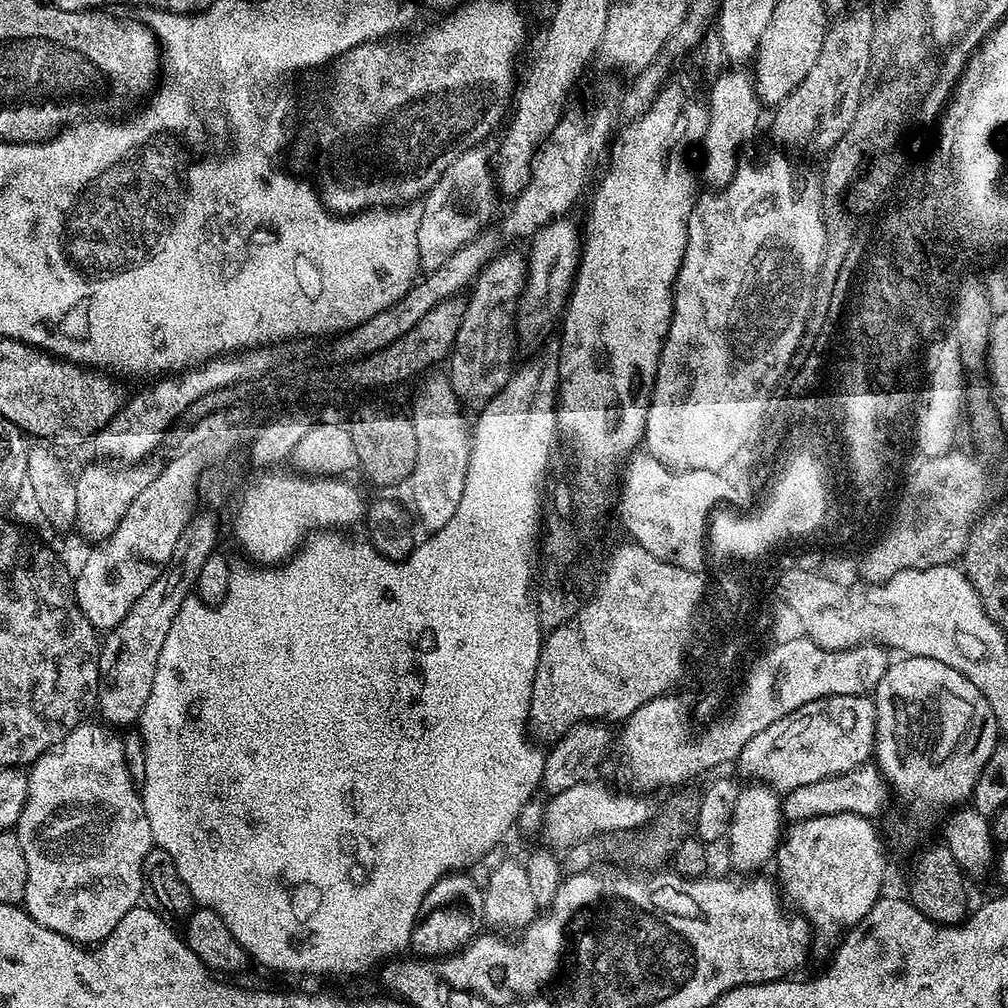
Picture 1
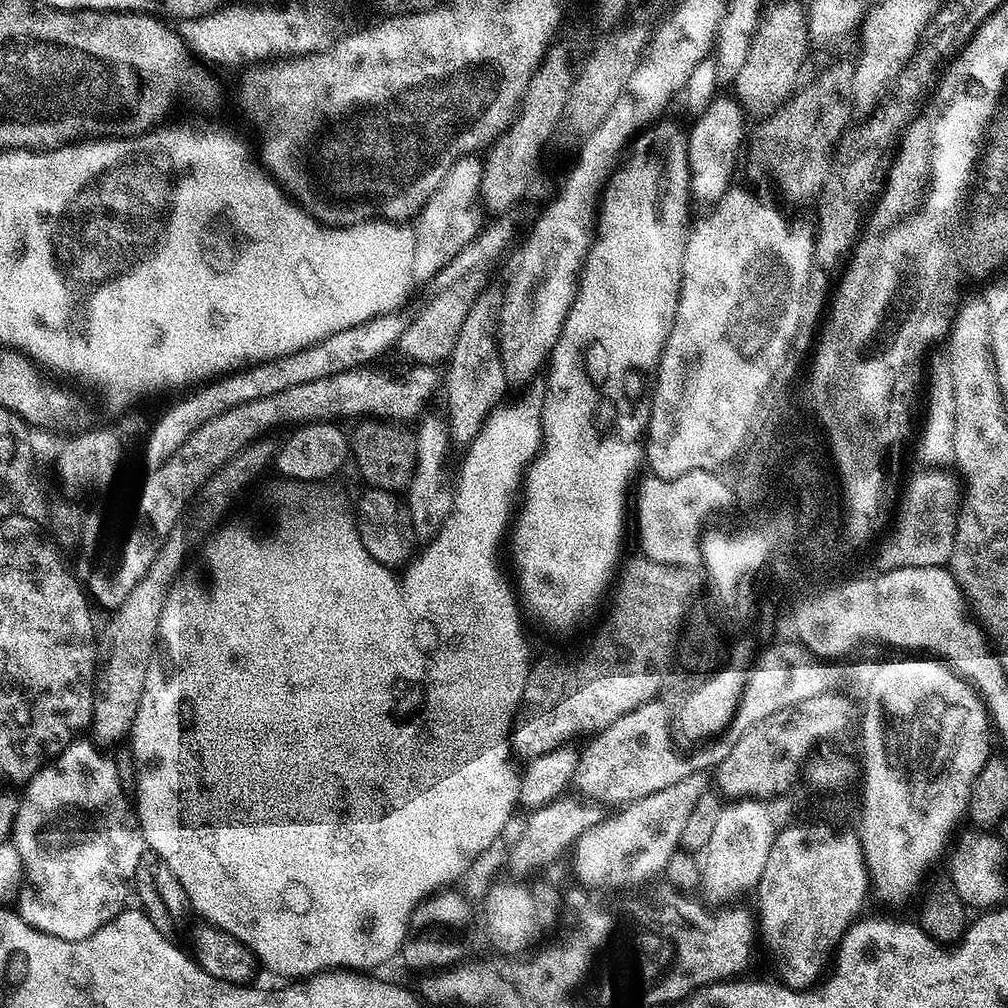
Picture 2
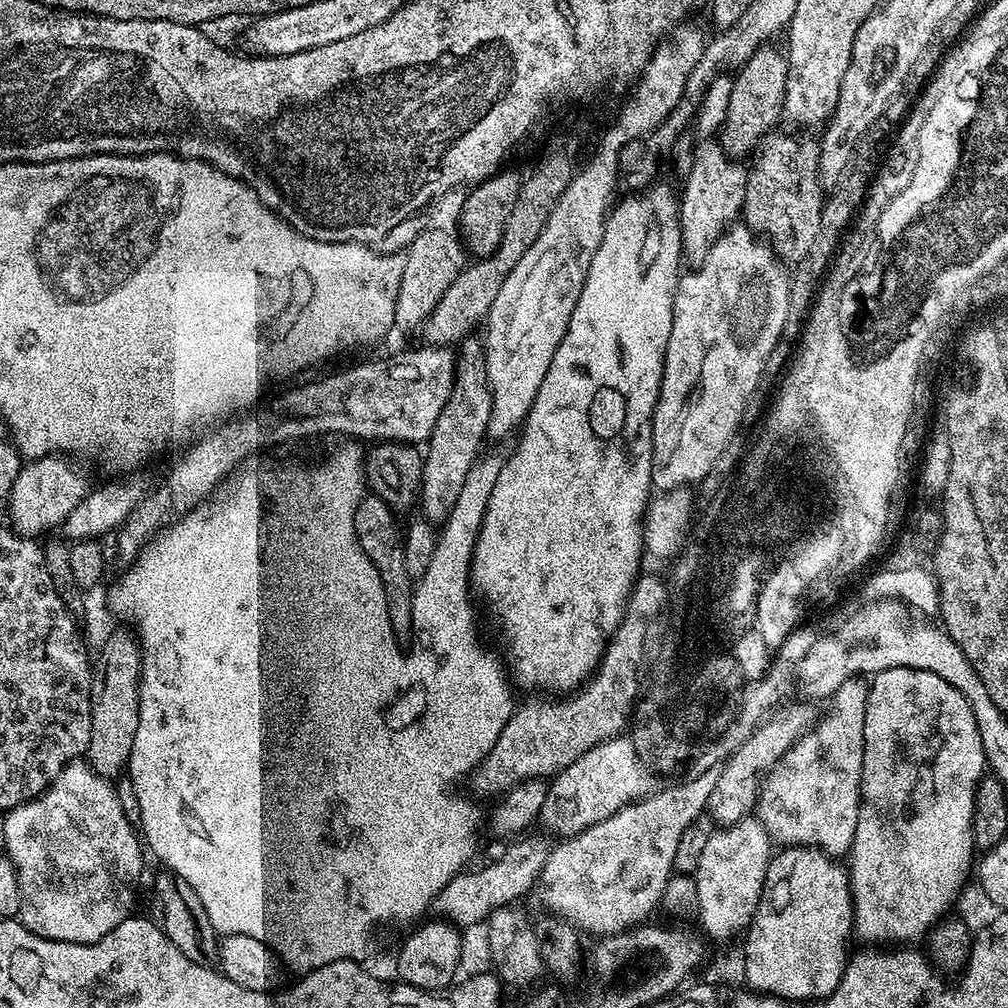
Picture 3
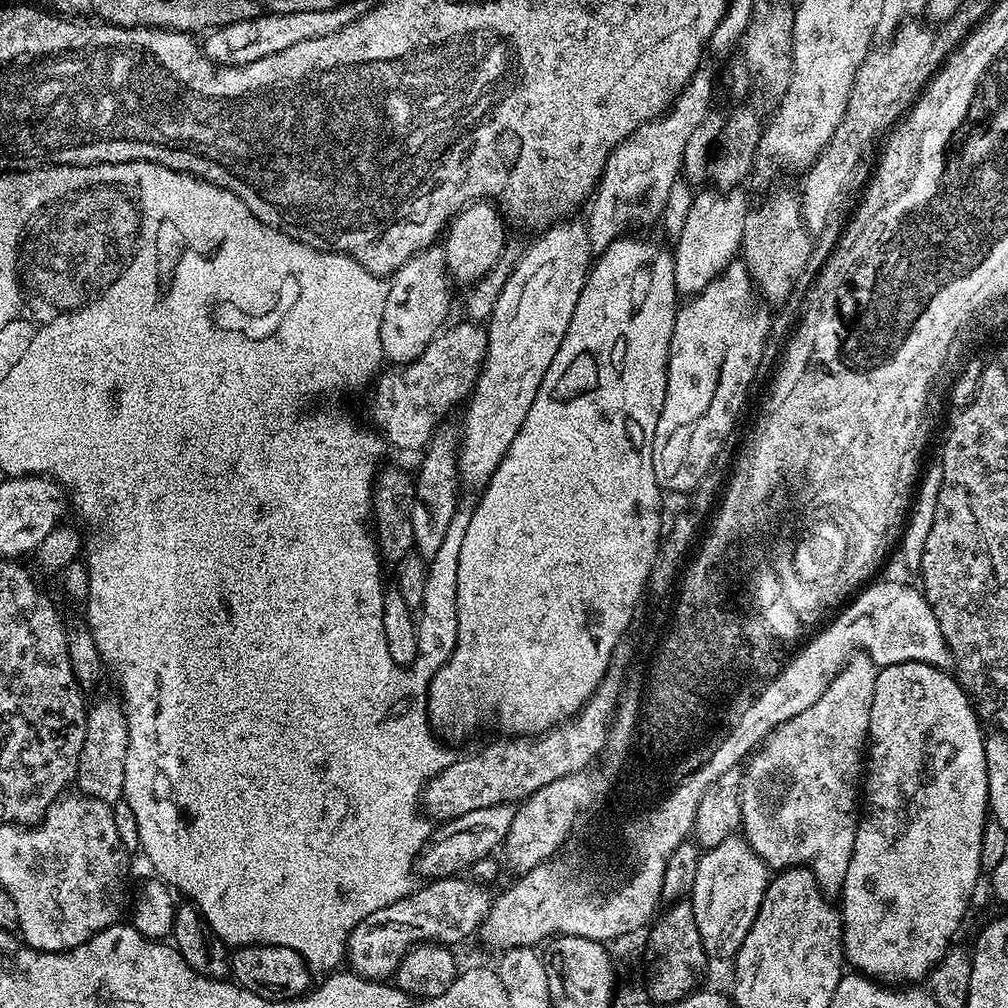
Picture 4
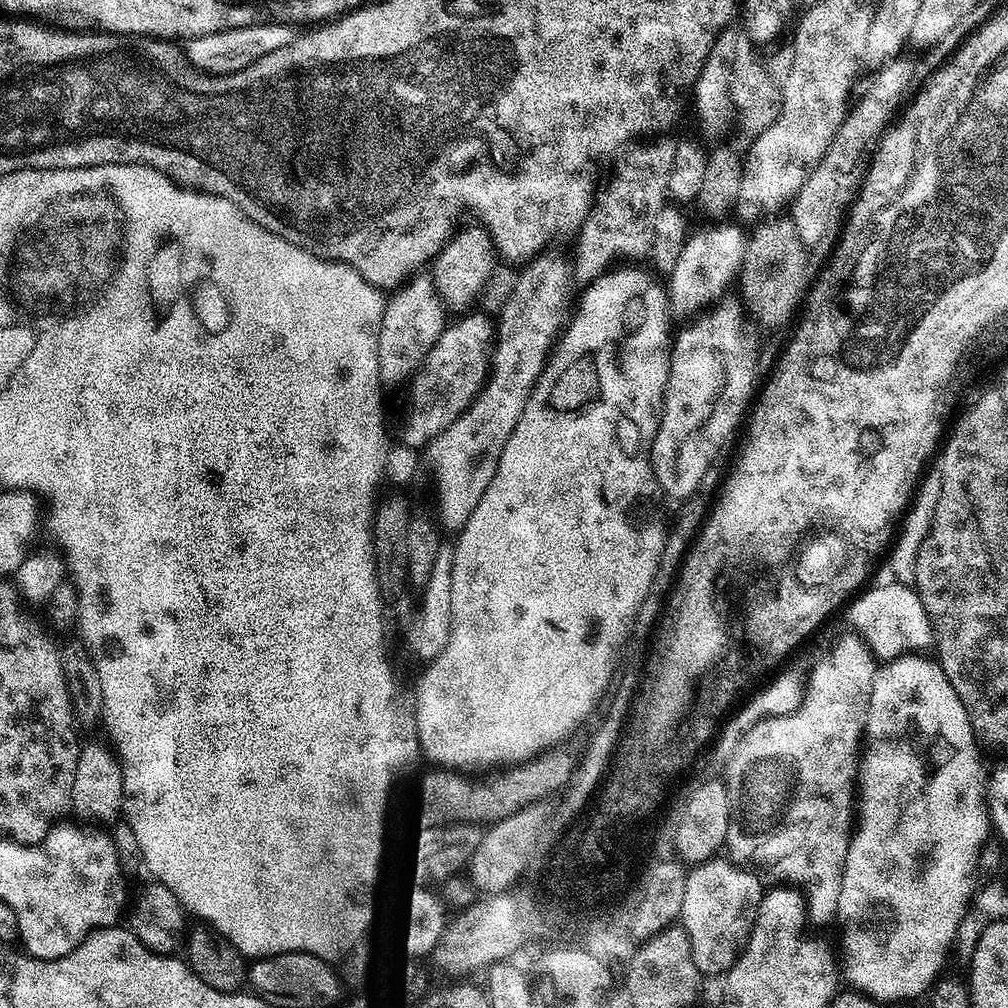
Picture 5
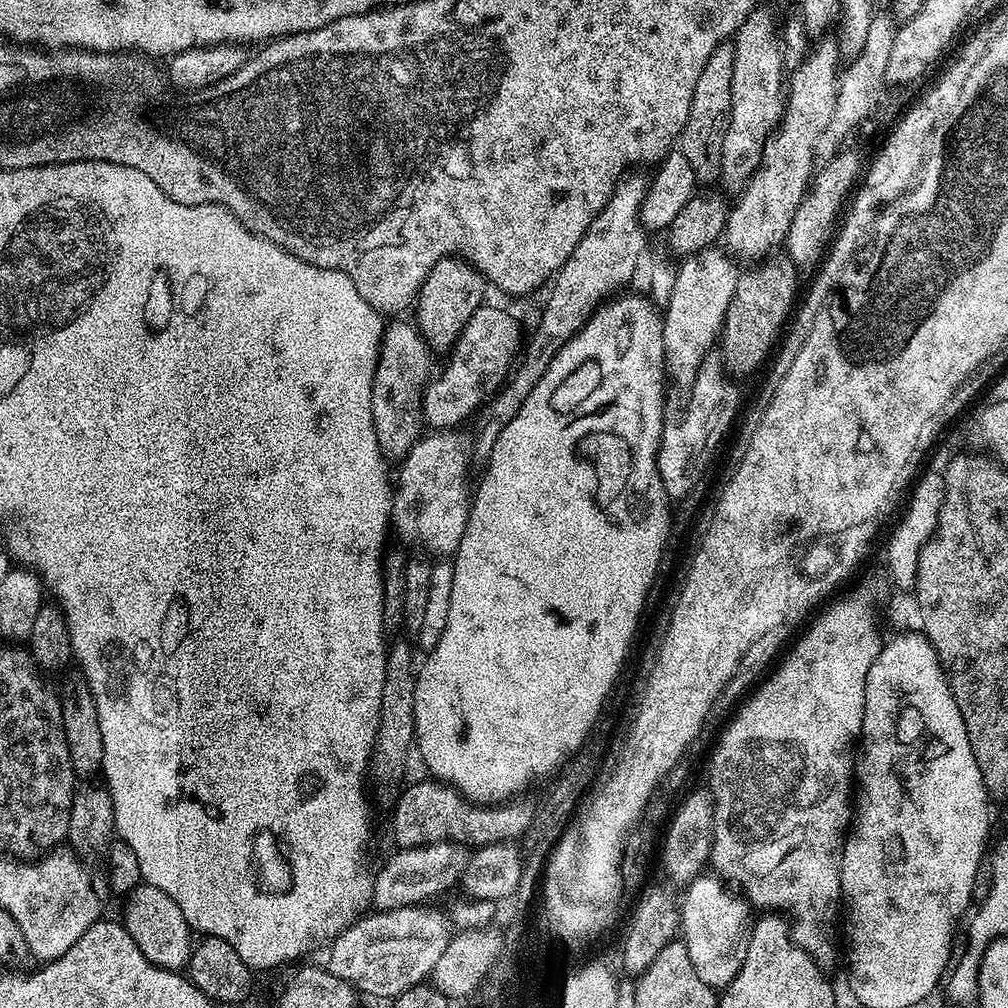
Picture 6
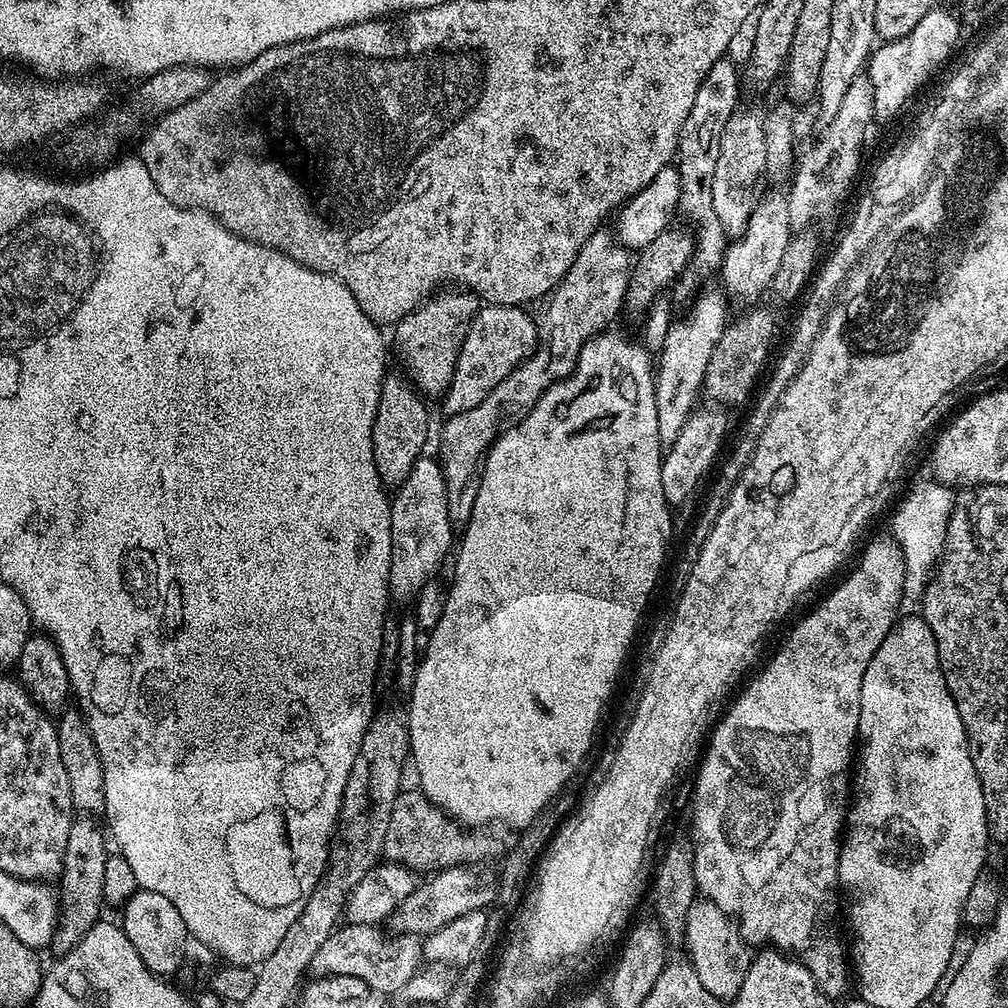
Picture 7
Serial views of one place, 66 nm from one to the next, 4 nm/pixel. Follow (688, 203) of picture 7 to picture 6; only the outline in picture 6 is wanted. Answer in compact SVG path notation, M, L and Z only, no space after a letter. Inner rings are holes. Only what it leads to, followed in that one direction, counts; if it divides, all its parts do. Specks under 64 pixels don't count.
M725 42L716 47L714 54L706 62L706 70L698 77L698 86L694 86L694 98L690 102L690 118L680 131L678 150L686 154L690 166L696 171L697 181L701 185L715 181L720 174L722 142L724 128L728 124L731 112L731 83L734 73L735 43Z

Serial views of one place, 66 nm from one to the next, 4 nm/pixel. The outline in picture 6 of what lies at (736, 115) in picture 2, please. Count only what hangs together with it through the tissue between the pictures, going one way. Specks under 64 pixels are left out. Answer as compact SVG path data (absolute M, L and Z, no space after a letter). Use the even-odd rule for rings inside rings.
M713 246L704 248L692 256L685 256L679 261L680 266L675 269L674 290L670 296L667 308L663 309L664 321L664 366L666 376L672 380L681 390L691 388L702 362L709 355L708 352L717 343L724 327L726 310L730 310L730 298L734 298L736 289L736 277L738 268L732 265L733 257L723 247Z

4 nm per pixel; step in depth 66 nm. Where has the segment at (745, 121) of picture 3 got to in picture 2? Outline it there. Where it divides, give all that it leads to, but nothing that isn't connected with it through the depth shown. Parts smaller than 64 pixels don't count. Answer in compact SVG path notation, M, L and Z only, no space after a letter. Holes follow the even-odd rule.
M800 4L778 6L766 16L767 14L759 21L750 41L746 63L742 65L734 85L734 96L739 100L740 107L749 117L756 116L755 118L777 112L784 101L793 95L800 67L804 64L804 55L810 52L807 17Z

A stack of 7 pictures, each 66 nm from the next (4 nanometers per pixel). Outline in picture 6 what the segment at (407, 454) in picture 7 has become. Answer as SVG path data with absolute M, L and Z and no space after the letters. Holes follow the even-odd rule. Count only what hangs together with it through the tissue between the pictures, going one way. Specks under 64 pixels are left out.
M404 318L393 319L396 321L393 324L391 321L385 327L384 337L380 339L380 353L376 359L374 382L372 383L372 417L374 418L376 441L380 451L388 458L393 458L392 456L397 456L397 458L407 456L408 451L420 439L422 429L426 424L424 418L424 389L430 379L430 373L433 371L432 359L434 358L430 353L428 343L424 341L424 335L420 333L419 328L416 327L411 319L400 319Z

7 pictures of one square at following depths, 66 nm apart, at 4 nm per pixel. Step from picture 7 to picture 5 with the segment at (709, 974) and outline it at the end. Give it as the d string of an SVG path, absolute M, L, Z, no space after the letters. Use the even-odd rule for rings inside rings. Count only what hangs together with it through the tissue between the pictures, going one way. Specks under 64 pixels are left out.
M713 858L689 869L678 919L690 938L692 957L702 974L724 974L734 966L750 938L764 893L763 883L753 871L729 859L720 859Z

